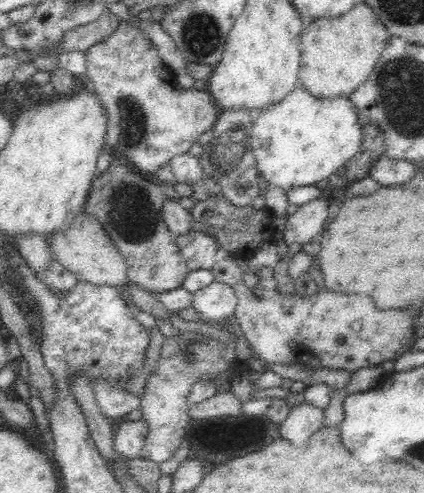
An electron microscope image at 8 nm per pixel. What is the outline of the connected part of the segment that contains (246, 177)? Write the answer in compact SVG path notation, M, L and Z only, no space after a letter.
M258 111L220 112L211 129L213 137L209 143L203 145L202 153L198 157L205 178L214 179L219 187L218 193L237 207L251 206L259 193L259 174L250 144L252 125L259 115Z

